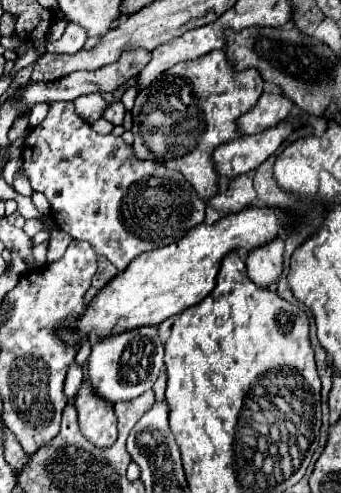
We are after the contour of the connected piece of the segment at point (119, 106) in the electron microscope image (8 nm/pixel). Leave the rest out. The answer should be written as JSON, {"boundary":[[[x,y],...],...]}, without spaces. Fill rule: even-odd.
{"boundary":[[[114,102],[108,106],[108,110],[104,112],[104,118],[108,122],[112,122],[114,126],[120,126],[122,120],[124,120],[124,104],[122,102]]]}

